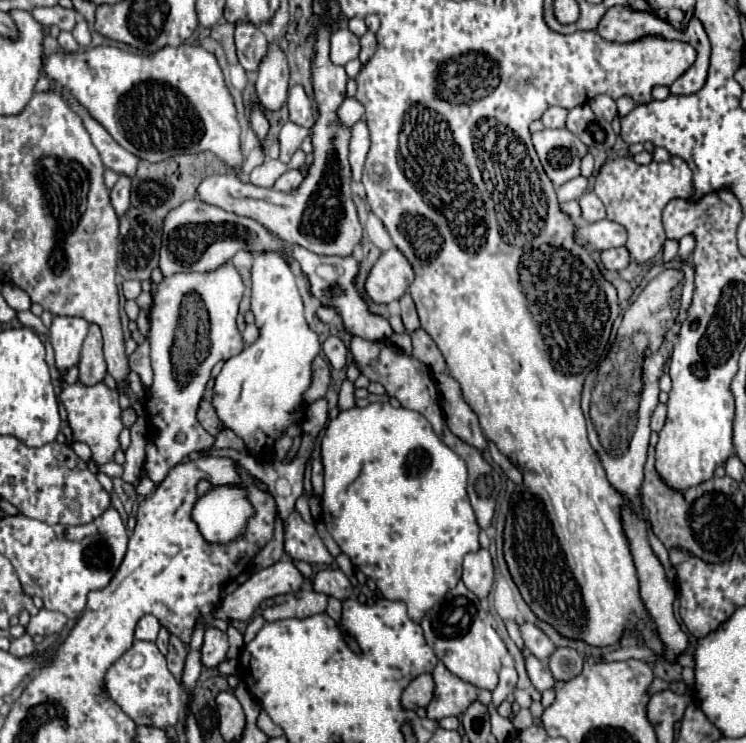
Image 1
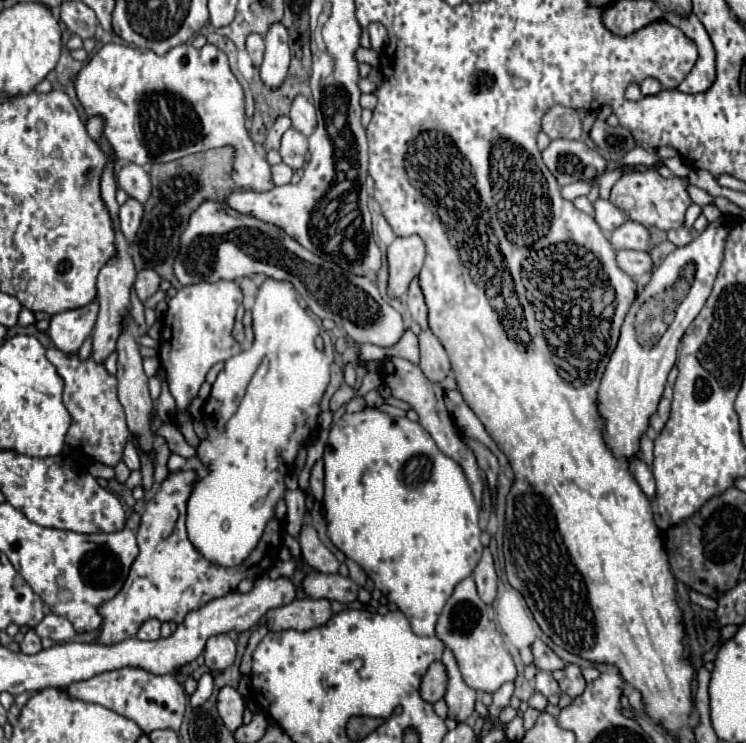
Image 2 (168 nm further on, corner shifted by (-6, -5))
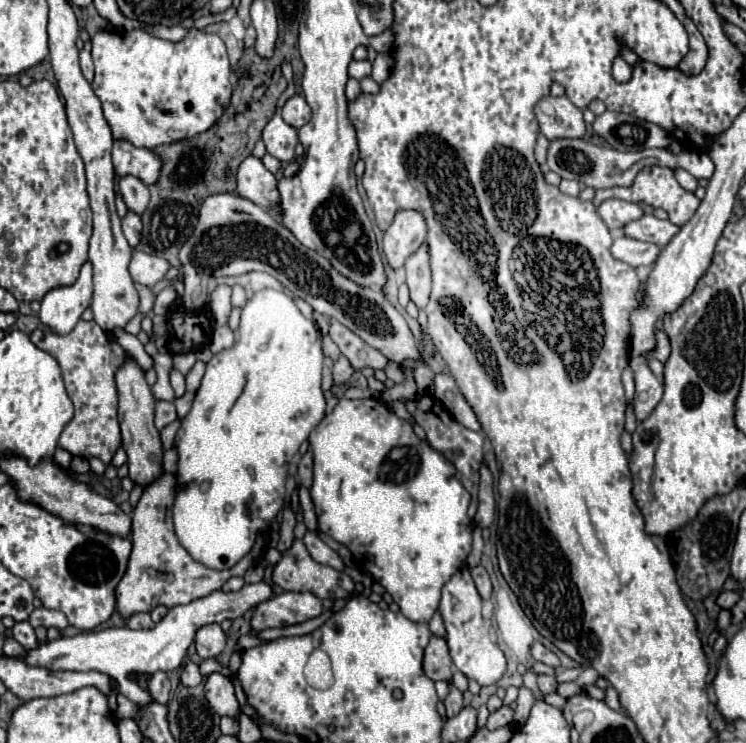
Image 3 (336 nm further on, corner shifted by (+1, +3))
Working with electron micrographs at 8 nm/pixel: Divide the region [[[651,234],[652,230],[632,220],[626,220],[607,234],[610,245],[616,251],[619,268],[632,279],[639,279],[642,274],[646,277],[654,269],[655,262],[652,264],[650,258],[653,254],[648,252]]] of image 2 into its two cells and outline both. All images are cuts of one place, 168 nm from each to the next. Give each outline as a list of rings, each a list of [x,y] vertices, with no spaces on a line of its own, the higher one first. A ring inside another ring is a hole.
[[[626,220],[624,224],[618,226],[610,234],[607,234],[610,245],[617,250],[637,250],[648,251],[649,240],[651,238],[652,230],[633,222]]]
[[[629,249],[617,250],[615,254],[619,268],[632,279],[639,279],[638,276],[642,274],[646,274],[645,277],[650,275],[655,266],[655,262],[652,264],[650,257],[653,257],[653,254],[648,251]]]

